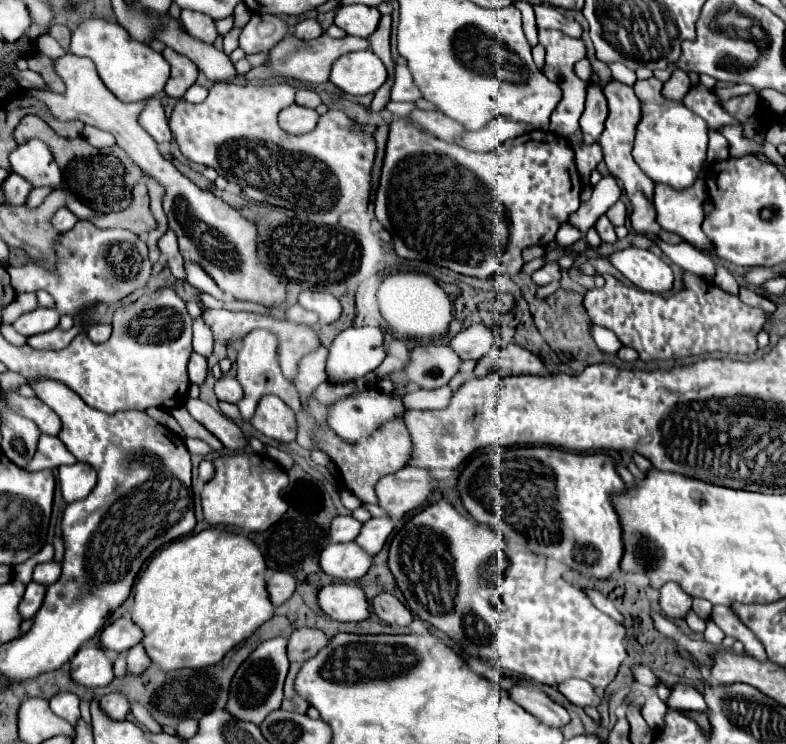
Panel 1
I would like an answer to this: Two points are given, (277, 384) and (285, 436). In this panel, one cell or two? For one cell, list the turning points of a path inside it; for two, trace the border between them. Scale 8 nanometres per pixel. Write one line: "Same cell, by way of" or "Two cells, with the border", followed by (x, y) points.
Two cells, with the border (250, 422), (254, 417), (260, 400), (268, 394), (281, 398), (297, 414)

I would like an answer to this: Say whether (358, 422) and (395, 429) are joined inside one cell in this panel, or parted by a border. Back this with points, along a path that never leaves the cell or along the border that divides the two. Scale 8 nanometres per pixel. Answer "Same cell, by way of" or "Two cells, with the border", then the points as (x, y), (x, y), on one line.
Two cells, with the border (356, 442), (359, 439), (370, 437), (374, 430), (380, 427), (381, 423), (386, 423), (396, 418), (396, 416), (403, 414)

